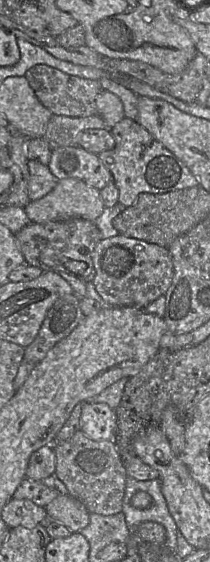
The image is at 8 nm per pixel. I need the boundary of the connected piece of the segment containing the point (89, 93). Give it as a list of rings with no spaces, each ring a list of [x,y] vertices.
[[[44,64],[31,67],[25,77],[39,101],[53,115],[87,117],[97,114],[96,96],[102,90],[99,81],[69,75]]]

